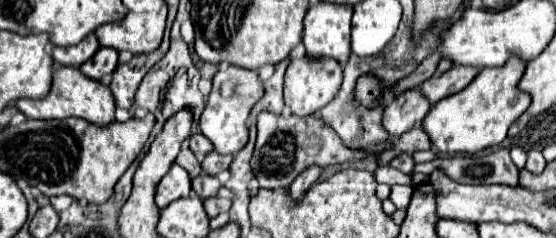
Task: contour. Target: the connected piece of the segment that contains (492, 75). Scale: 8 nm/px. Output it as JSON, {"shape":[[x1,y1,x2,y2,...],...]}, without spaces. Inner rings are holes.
{"shape":[[520,58,508,60,502,68,484,68,476,76,476,82,468,84,464,92,456,92,436,102,422,120,424,132,432,138,432,146,444,154,476,154,500,144,506,138,510,124,530,106,530,96,524,92,522,102,518,102,520,90,516,84,522,78,524,68,526,62]]}

